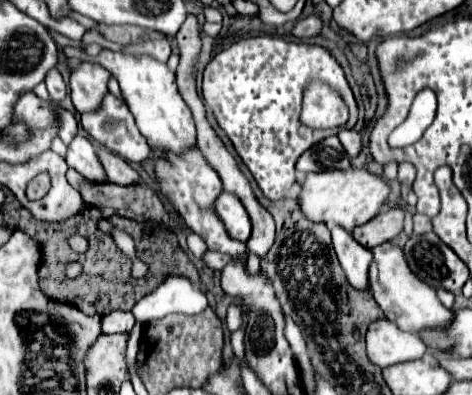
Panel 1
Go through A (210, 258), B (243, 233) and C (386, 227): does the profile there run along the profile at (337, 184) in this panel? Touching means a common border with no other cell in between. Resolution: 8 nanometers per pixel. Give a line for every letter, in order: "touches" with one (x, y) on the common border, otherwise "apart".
A: apart
B: apart
C: touches (367, 222)

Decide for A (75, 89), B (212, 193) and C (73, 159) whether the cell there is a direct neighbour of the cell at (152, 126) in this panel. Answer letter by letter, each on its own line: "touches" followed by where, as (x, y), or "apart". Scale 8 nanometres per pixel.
A: touches (105, 68)
B: touches (176, 151)
C: apart

